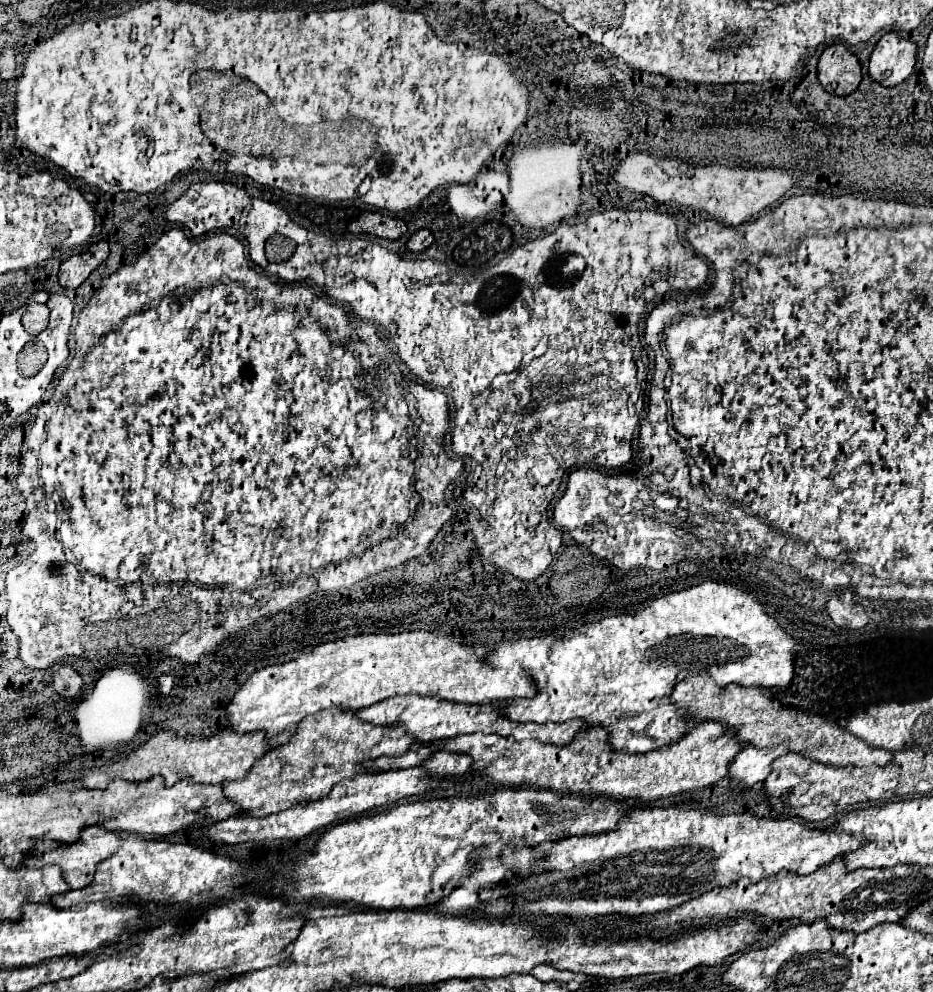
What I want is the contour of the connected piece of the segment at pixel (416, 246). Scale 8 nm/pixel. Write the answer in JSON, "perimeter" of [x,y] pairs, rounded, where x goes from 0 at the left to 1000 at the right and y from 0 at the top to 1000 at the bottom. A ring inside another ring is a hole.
{"perimeter":[[[451,231],[451,233],[447,233],[447,235],[443,235],[443,237],[438,239],[436,251],[443,253],[443,255],[451,255],[451,253],[460,251],[462,245],[464,245],[464,235],[458,233],[458,231]]]}

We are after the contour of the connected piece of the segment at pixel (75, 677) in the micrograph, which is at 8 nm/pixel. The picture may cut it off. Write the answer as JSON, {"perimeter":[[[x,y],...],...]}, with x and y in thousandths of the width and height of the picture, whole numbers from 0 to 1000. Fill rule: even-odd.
{"perimeter":[[[68,670],[57,680],[57,693],[68,703],[80,703],[87,697],[89,686],[87,686],[85,678],[80,678],[74,670]]]}

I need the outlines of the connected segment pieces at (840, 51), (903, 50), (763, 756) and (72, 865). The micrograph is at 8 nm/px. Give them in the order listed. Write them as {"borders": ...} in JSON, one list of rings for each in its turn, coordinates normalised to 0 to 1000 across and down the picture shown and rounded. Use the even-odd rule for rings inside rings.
{"borders":[[[[893,43],[878,59],[876,78],[886,94],[910,96],[925,80],[923,64],[904,43]]],[[[949,33],[931,59],[931,76],[949,88],[968,84],[983,64],[983,45],[961,33]]],[[[803,751],[801,755],[796,755],[796,759],[788,763],[788,767],[781,773],[779,783],[790,783],[792,787],[798,787],[798,791],[803,793],[814,791],[829,777],[829,767],[841,761],[844,757],[846,757],[844,751],[826,751],[818,755]]],[[[93,834],[87,840],[87,846],[83,850],[61,852],[61,850],[38,850],[38,862],[35,864],[25,864],[20,870],[23,874],[44,874],[49,871],[58,870],[68,876],[70,880],[70,888],[76,892],[76,896],[89,896],[93,892],[100,890],[100,882],[102,882],[102,874],[106,868],[110,868],[113,864],[119,864],[128,854],[130,854],[130,846],[125,844],[125,840],[110,836],[110,834]],[[57,854],[57,856],[55,856]],[[57,858],[61,858],[62,863],[59,863]],[[42,870],[42,871],[38,871]]]]}

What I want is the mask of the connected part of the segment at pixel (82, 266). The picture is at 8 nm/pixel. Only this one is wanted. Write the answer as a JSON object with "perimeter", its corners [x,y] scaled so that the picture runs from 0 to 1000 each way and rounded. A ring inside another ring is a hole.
{"perimeter":[[[108,243],[100,249],[100,253],[93,253],[89,257],[80,257],[80,259],[68,263],[65,271],[63,271],[65,289],[83,291],[98,277],[98,273],[104,271],[115,261],[115,257],[117,257],[115,243]]]}

